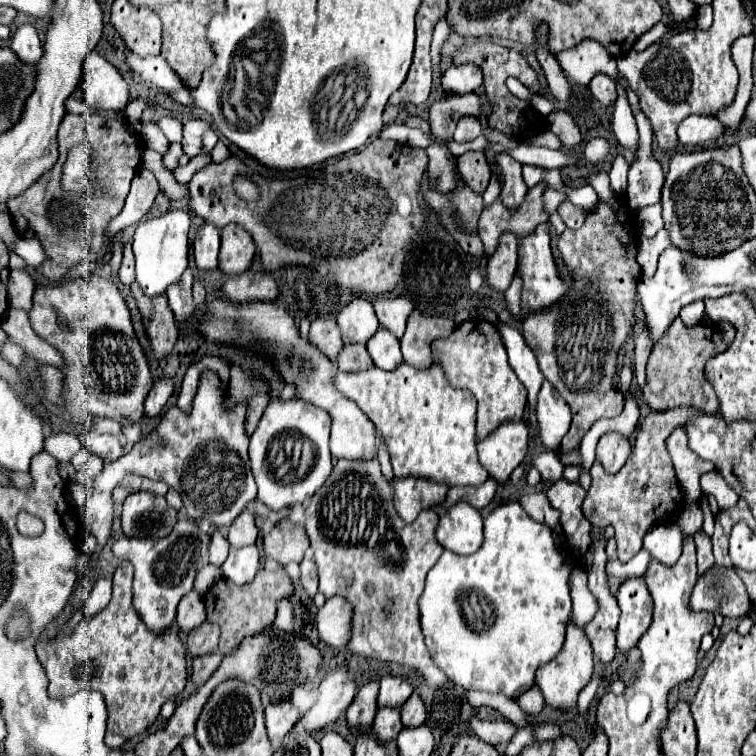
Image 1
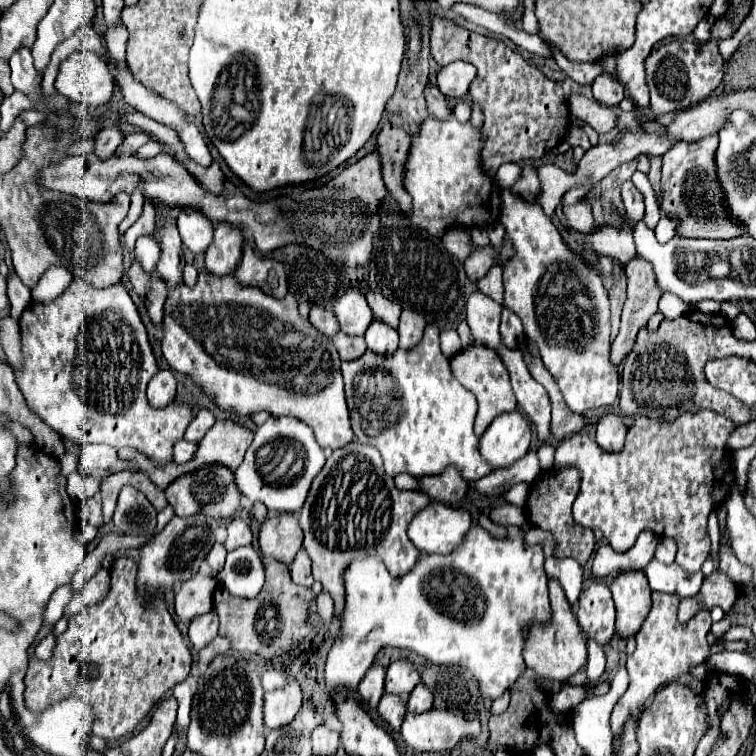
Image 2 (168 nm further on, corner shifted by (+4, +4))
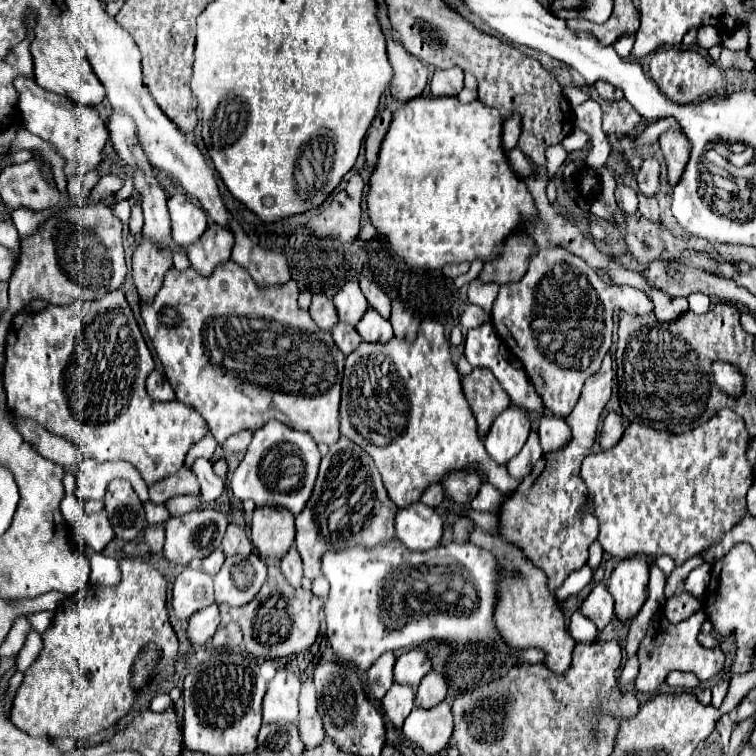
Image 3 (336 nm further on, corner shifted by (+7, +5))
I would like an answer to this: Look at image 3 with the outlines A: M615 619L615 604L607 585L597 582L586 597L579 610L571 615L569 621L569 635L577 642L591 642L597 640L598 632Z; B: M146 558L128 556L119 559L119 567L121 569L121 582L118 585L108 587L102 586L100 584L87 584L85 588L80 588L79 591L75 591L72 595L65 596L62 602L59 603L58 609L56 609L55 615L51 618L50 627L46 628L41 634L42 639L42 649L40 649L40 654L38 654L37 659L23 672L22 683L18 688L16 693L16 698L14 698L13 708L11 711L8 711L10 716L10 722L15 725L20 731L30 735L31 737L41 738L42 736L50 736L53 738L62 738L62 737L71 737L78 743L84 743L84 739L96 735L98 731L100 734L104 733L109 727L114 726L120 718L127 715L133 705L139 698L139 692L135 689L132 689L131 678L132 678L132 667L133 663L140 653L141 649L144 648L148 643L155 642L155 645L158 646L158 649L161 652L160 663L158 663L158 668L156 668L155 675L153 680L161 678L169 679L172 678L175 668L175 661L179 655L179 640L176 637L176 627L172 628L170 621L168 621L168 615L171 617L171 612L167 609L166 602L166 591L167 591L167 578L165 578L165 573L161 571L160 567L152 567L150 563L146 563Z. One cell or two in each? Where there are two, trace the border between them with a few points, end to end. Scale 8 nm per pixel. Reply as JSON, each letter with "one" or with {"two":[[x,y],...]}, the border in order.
{"A":{"two":[[578,610],[591,620],[597,632]]},"B":"one"}

